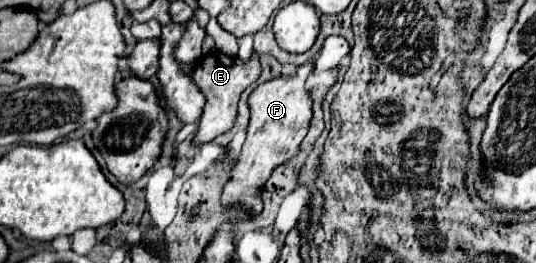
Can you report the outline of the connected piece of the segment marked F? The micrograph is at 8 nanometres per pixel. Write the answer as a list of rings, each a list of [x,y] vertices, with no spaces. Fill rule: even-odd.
[[[312,61],[298,67],[298,73],[294,77],[278,77],[268,83],[258,85],[250,97],[250,127],[246,141],[242,145],[242,151],[238,157],[234,157],[236,165],[232,171],[232,179],[224,187],[224,203],[236,205],[242,203],[244,209],[252,209],[254,213],[262,211],[260,199],[256,199],[256,191],[260,191],[260,183],[268,179],[268,175],[278,167],[280,163],[292,159],[300,151],[300,143],[304,141],[308,133],[308,125],[312,119],[312,99],[308,91],[304,89],[306,77],[312,71]]]

